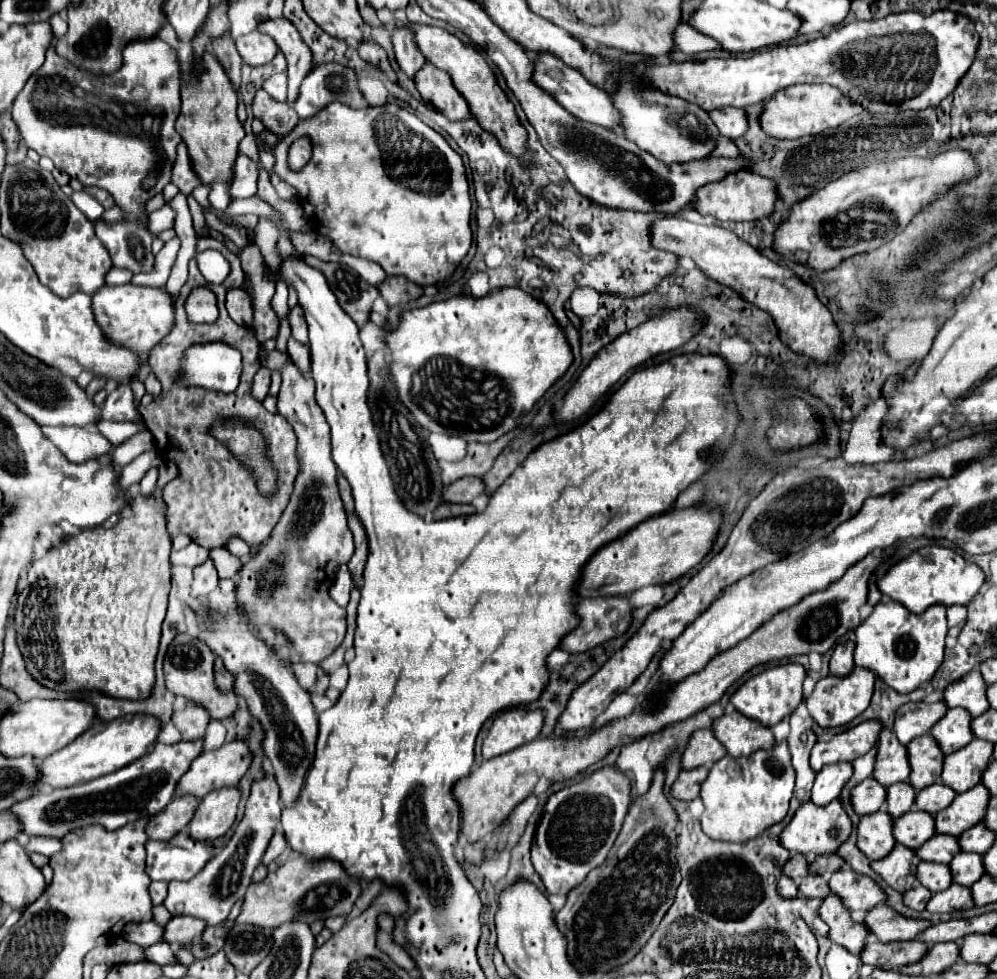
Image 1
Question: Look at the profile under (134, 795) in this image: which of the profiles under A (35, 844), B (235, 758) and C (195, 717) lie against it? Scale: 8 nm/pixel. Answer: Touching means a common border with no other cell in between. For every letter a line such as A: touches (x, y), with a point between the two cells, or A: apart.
A: touches (45, 835)
B: touches (186, 771)
C: touches (193, 739)

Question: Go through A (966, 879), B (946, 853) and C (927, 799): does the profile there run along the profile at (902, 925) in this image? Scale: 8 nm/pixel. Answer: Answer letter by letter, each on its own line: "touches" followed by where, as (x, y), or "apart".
A: apart
B: apart
C: apart

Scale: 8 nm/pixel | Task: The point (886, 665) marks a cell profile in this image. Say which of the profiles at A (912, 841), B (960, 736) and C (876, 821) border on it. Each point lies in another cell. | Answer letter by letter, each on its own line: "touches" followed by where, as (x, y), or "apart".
A: apart
B: apart
C: apart

